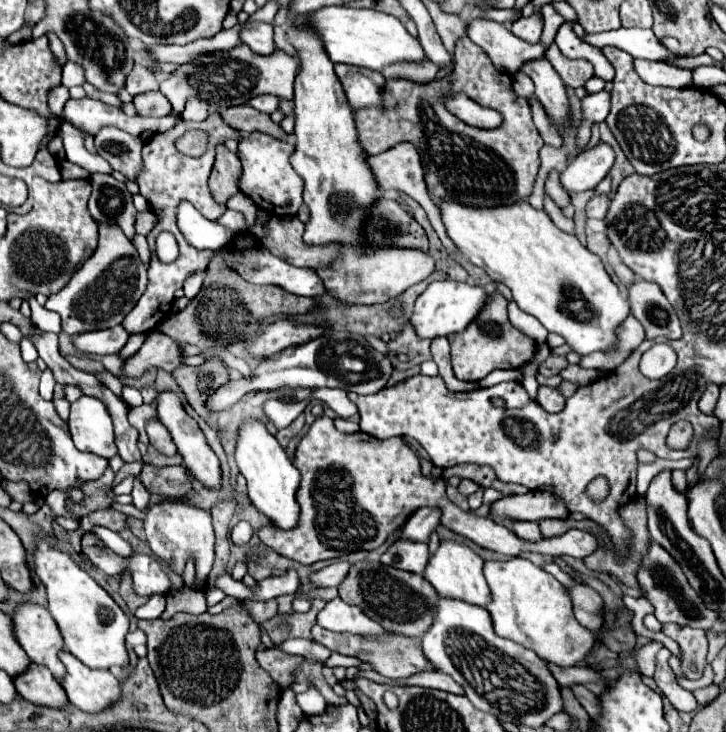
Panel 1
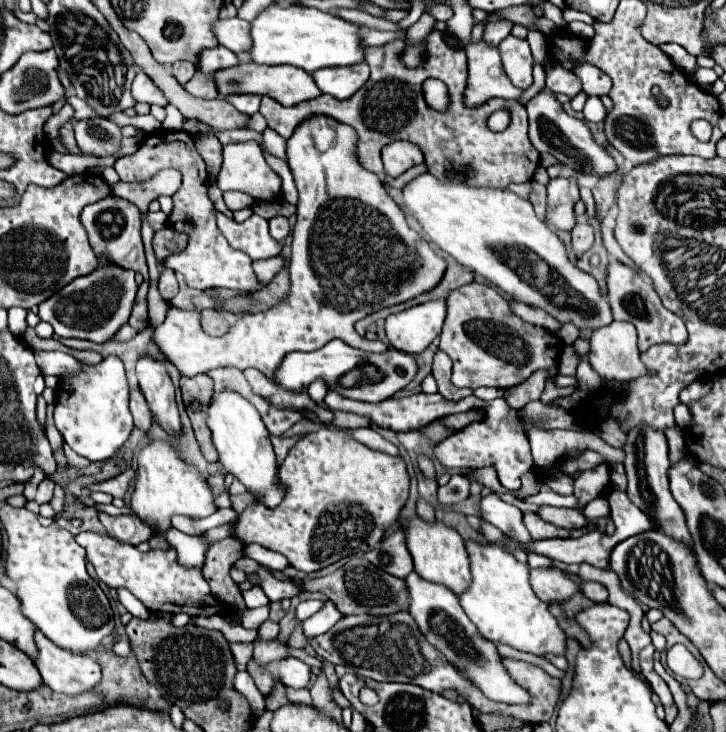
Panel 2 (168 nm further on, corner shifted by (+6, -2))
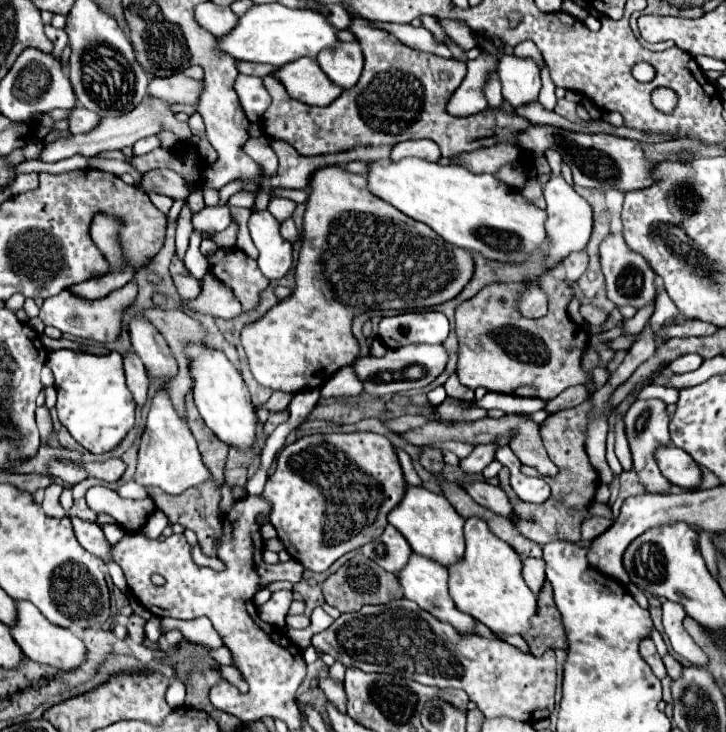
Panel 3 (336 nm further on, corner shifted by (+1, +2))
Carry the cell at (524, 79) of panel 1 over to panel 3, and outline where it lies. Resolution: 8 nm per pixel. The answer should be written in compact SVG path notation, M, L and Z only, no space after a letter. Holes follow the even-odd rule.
M504 54L498 74L502 82L502 96L514 108L538 98L540 68L532 58Z

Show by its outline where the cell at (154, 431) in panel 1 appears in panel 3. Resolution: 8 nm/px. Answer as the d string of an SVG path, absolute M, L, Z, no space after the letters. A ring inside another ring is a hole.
M136 352L124 354L124 370L126 370L126 384L132 392L138 406L144 406L148 400L148 374L142 364L142 360L136 356Z

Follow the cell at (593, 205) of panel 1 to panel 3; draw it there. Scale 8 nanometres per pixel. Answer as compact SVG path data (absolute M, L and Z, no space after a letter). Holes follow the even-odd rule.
M586 250L580 252L572 252L566 260L564 260L564 268L566 268L566 278L568 280L578 280L588 266L588 254Z

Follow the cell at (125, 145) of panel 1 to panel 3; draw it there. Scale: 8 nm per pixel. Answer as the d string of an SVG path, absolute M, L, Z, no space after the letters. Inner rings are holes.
M74 108L72 114L68 116L70 120L70 132L72 134L86 134L90 130L94 130L100 124L100 116L96 112L90 112L86 108Z

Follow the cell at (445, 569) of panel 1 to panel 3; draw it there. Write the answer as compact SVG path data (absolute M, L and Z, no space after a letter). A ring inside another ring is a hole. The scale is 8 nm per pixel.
M408 486L402 502L390 512L388 522L408 540L416 554L426 556L444 568L450 568L464 558L464 518L442 494L434 494L424 486Z

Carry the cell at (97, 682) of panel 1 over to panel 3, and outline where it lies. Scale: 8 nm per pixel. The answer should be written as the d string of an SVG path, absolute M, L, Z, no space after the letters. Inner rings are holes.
M16 602L16 606L18 606L18 622L12 628L12 634L18 646L22 648L24 656L28 656L30 660L38 664L52 666L60 672L70 672L74 668L80 668L86 662L86 646L76 634L72 634L66 628L58 628L56 624L50 624L40 614L40 610L30 602Z

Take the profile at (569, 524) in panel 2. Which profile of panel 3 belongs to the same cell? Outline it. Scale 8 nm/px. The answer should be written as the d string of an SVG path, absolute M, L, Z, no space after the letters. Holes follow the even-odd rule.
M600 516L584 518L582 520L582 542L590 542L594 536L600 536L610 524L612 524L612 520L600 518Z

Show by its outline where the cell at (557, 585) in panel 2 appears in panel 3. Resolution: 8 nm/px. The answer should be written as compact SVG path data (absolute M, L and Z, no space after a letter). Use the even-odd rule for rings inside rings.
M524 558L522 576L524 576L526 584L532 588L534 594L538 594L542 590L544 582L546 582L544 568L546 568L546 562L542 558Z

